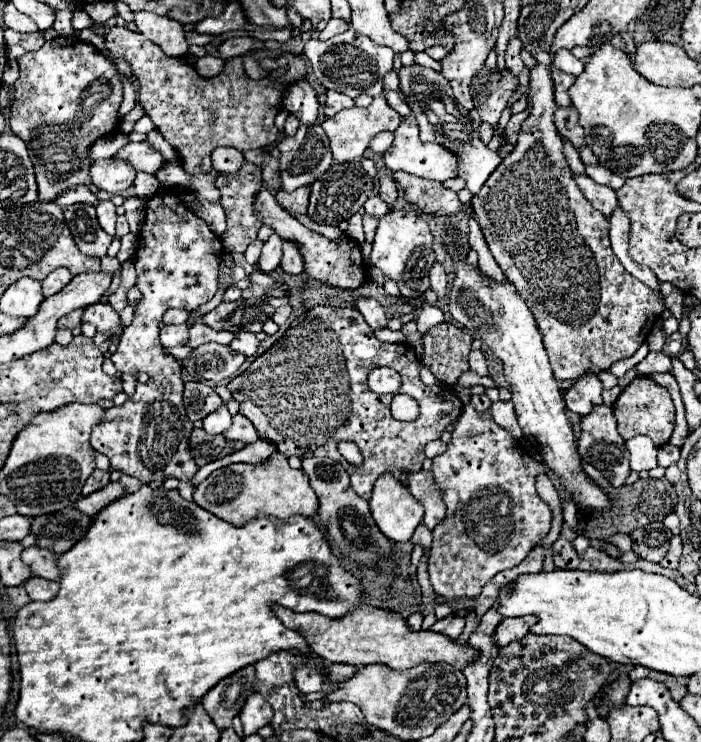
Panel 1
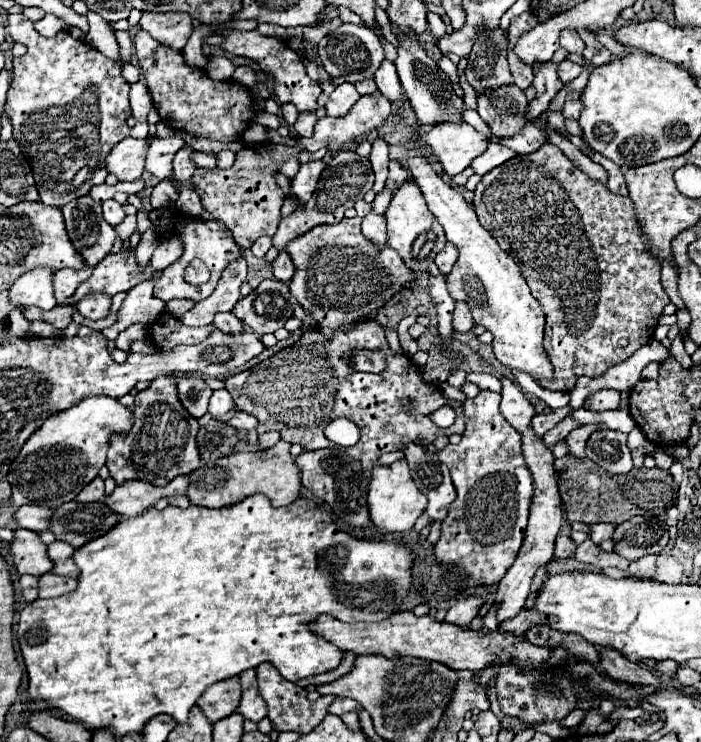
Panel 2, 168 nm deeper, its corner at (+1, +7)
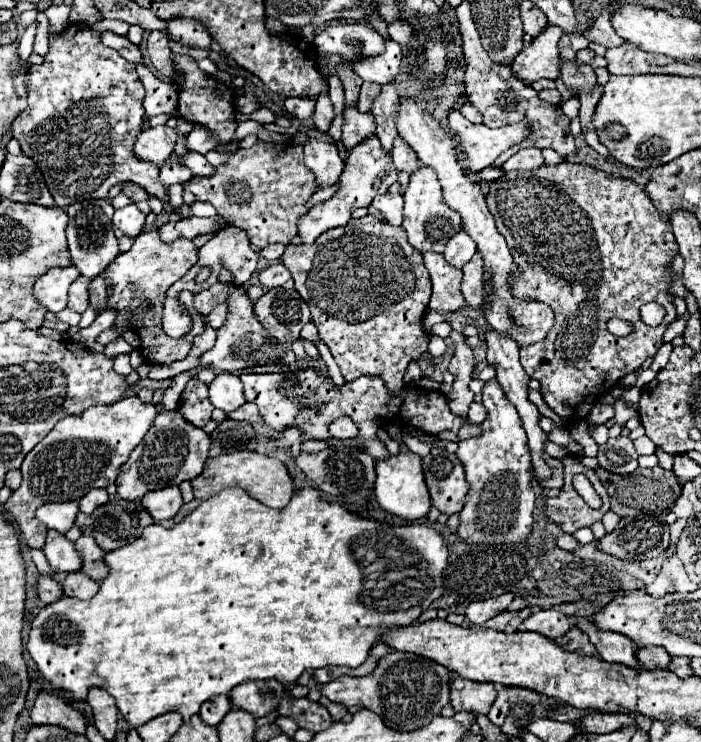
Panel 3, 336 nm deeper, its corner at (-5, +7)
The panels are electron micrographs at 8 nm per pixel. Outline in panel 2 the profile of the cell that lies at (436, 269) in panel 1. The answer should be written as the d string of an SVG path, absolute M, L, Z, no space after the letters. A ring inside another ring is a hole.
M447 243L445 247L443 247L443 251L435 257L435 263L437 263L437 267L439 267L439 271L443 273L443 275L447 275L451 269L453 269L453 263L457 261L457 249L451 245L451 243Z

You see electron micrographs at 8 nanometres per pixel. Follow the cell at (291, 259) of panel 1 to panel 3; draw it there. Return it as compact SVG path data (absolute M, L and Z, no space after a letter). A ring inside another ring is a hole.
M273 263L269 265L267 269L263 269L259 273L259 283L267 289L273 289L273 287L283 287L287 281L291 279L291 273L285 269L285 265L281 263Z

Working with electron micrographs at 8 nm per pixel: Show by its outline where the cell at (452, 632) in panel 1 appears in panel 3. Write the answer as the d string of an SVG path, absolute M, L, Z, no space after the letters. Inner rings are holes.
M503 593L499 597L493 597L493 599L485 599L485 601L475 601L471 603L467 609L465 609L465 615L471 623L475 625L483 625L485 621L489 621L491 617L507 611L509 603L515 599L513 593Z

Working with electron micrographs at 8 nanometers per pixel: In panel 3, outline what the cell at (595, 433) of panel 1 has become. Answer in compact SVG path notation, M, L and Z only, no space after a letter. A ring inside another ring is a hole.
M619 435L617 439L609 439L605 445L599 447L599 465L605 467L609 473L627 475L637 469L637 451L629 437Z

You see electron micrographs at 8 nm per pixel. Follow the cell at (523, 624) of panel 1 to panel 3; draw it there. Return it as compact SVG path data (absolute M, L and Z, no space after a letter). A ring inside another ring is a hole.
M541 609L541 611L533 613L531 617L527 617L519 625L519 631L535 631L535 633L541 633L549 639L559 639L569 629L571 629L571 625L569 625L567 615L561 611L553 611L553 609L547 609L547 611Z

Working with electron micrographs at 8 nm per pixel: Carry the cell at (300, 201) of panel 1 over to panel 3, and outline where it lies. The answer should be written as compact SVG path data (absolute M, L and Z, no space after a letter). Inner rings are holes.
M311 139L303 147L305 147L305 165L315 173L319 187L335 185L343 171L343 161L339 157L337 145L331 141Z

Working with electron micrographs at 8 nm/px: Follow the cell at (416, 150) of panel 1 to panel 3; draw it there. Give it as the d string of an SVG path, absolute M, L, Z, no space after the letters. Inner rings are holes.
M459 111L449 113L449 127L457 133L461 151L465 155L465 165L469 171L477 173L489 167L503 151L515 147L529 135L525 125L505 125L491 129L487 125L473 125Z

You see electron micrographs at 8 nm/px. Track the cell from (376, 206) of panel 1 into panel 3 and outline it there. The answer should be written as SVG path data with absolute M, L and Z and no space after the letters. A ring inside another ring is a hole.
M389 83L385 87L381 87L379 95L375 97L373 105L371 105L371 115L377 119L377 137L381 139L381 145L391 151L391 145L397 137L397 129L395 129L395 119L397 119L397 107L399 105L399 93L395 83Z

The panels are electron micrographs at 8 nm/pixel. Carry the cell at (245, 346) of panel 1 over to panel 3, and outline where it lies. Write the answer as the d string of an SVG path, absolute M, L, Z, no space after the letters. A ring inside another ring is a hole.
M219 305L217 309L213 309L213 311L207 315L207 321L209 321L209 325L211 325L213 329L219 329L219 327L225 323L225 311L227 311L227 307L225 307L225 305Z

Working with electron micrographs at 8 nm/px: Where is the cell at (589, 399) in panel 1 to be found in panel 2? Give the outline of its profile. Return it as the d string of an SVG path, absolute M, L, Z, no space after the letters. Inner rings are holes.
M601 389L589 395L583 403L585 409L617 409L621 393L615 389Z

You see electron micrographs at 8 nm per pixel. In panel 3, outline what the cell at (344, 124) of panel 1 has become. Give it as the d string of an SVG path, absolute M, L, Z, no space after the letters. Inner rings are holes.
M257 141L249 149L239 149L233 153L223 165L215 167L215 171L207 177L193 177L185 183L185 189L191 191L199 201L211 203L217 213L225 219L229 219L233 225L241 227L247 235L251 245L263 249L271 243L283 243L289 245L291 239L297 235L297 221L303 217L309 209L305 203L309 197L317 191L317 183L313 181L313 173L303 165L303 147L301 145L285 145L285 143L265 143Z

